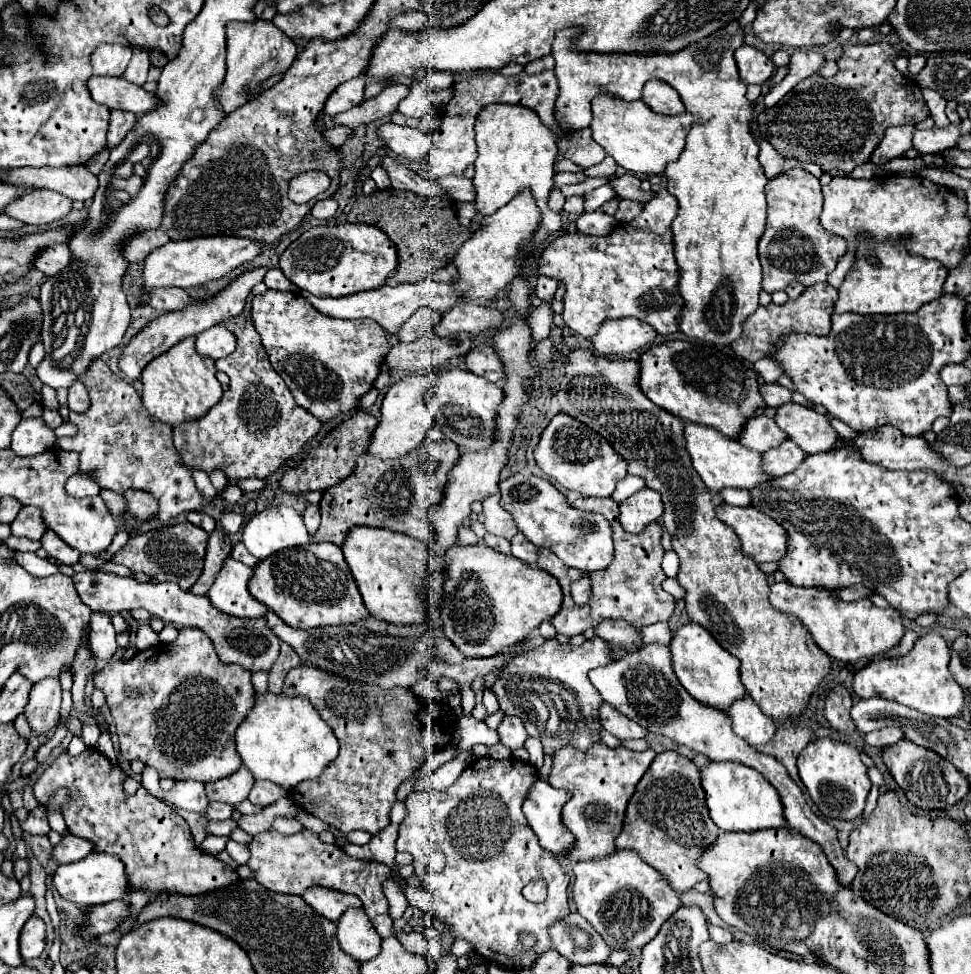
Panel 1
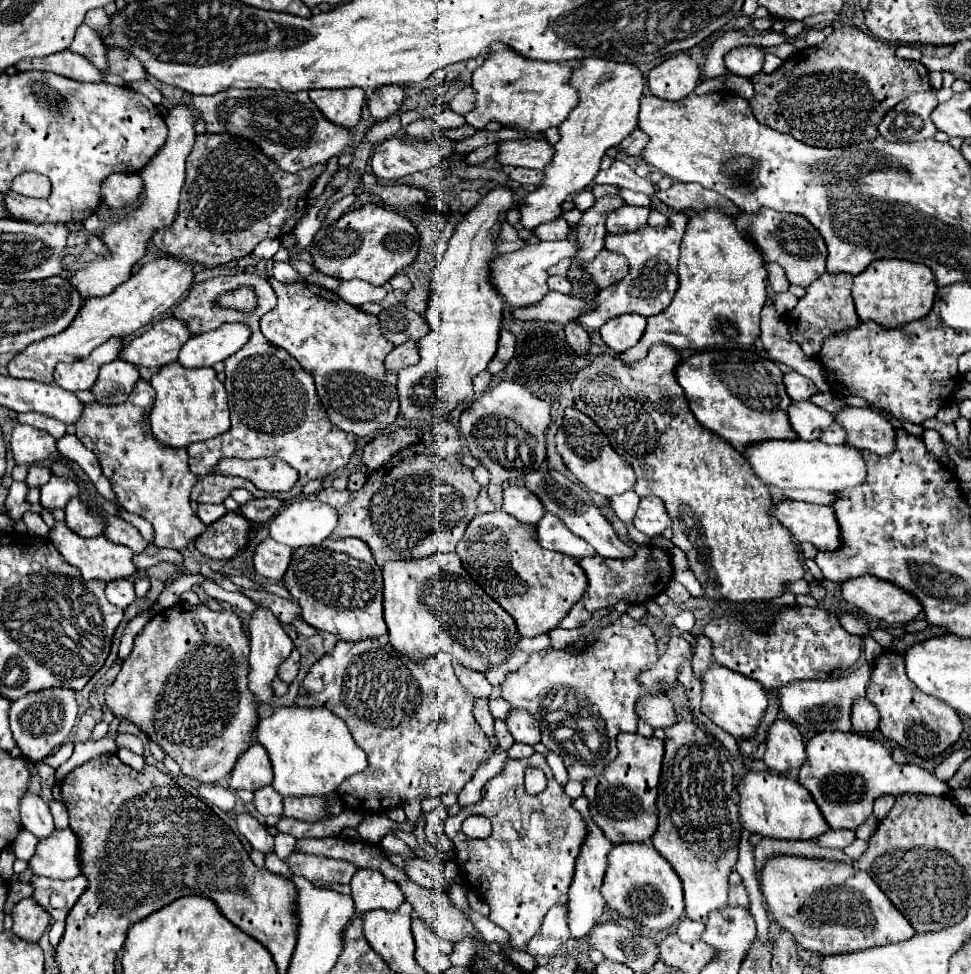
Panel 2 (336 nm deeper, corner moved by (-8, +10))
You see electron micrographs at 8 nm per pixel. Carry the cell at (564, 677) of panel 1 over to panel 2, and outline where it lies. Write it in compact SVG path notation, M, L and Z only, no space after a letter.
M621 615L615 623L605 625L589 633L593 641L583 639L561 651L549 649L545 655L533 653L517 671L509 673L501 683L503 699L509 701L511 707L527 709L539 723L541 743L561 755L569 779L585 781L589 777L599 775L615 757L617 745L615 739L623 731L637 731L639 717L635 715L635 701L647 693L635 681L647 663L657 661L657 641L647 625L631 619L629 615Z

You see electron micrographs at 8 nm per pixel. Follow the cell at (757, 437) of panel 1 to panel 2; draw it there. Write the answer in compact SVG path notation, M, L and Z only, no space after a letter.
M793 401L787 409L787 415L793 431L801 439L817 439L833 423L833 415L813 405L811 401L801 401L801 403Z

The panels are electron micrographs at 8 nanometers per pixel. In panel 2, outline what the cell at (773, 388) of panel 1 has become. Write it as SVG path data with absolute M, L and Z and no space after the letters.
M791 371L791 373L785 373L783 375L783 383L787 387L787 395L793 399L793 401L805 401L809 399L811 395L817 393L817 387L813 385L813 381L809 381L807 377L801 377L799 373Z

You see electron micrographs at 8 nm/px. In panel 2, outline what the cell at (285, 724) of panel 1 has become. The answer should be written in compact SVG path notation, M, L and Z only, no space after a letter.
M297 705L273 709L267 717L259 721L257 741L265 747L273 767L275 777L271 785L283 797L305 797L305 795L323 797L327 793L333 793L341 785L341 781L367 767L367 755L355 745L345 721L329 713L329 709L301 709Z

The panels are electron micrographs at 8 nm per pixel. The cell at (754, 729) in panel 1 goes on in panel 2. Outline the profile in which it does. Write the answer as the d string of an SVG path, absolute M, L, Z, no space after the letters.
M777 719L767 729L765 739L765 755L763 761L769 769L777 773L785 773L787 769L799 769L805 761L805 745L803 735L797 725L793 725L789 719Z

